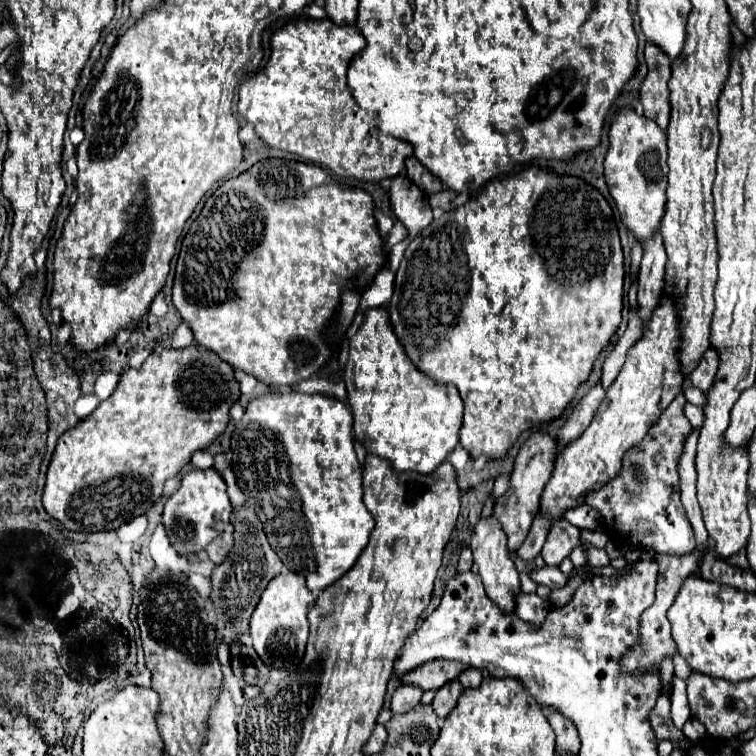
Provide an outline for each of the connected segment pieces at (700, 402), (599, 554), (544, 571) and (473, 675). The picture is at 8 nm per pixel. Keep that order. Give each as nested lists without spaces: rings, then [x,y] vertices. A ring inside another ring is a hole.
[[[686,385],[686,389],[684,389],[684,397],[686,397],[686,401],[690,401],[698,407],[704,407],[704,403],[706,403],[706,395],[700,389],[690,387],[690,385]]]
[[[584,545],[584,549],[586,549],[586,553],[588,553],[588,565],[592,565],[592,567],[596,567],[596,569],[610,565],[610,559],[608,559],[608,555],[606,555],[604,549],[596,549],[596,547],[592,547],[592,545]]]
[[[544,565],[544,567],[536,567],[536,569],[532,569],[530,573],[530,579],[532,581],[536,581],[538,585],[546,585],[546,587],[550,587],[550,589],[560,589],[560,587],[564,587],[566,585],[566,581],[568,581],[568,577],[558,569],[558,567],[550,567],[550,565]]]
[[[468,667],[464,673],[460,673],[458,681],[462,683],[462,687],[464,687],[464,689],[470,689],[470,687],[476,687],[476,685],[480,685],[480,683],[482,683],[482,673],[480,673],[478,669]]]

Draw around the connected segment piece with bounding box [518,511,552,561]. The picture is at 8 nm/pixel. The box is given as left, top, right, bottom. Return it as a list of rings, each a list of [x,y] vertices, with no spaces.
[[[540,511],[536,513],[534,521],[532,521],[532,527],[524,539],[524,543],[520,545],[518,549],[518,555],[524,559],[524,561],[534,561],[534,557],[542,551],[542,545],[546,541],[546,535],[548,535],[548,529],[550,529],[552,521],[548,521],[548,517],[544,517]]]

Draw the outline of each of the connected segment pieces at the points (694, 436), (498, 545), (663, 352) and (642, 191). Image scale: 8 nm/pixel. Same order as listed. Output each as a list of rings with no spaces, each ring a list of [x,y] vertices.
[[[692,427],[690,435],[684,441],[684,449],[678,463],[678,475],[680,475],[680,491],[682,491],[682,505],[686,507],[688,521],[694,527],[696,545],[698,549],[708,551],[708,531],[704,529],[702,511],[696,499],[696,469],[694,469],[694,455],[696,455],[696,441],[698,441],[698,429]]]
[[[494,517],[480,519],[478,525],[474,527],[470,547],[474,553],[474,563],[478,563],[478,567],[480,567],[480,577],[486,587],[488,597],[492,597],[492,601],[496,601],[500,605],[500,609],[514,611],[514,599],[520,593],[520,581],[518,581],[516,565],[506,547],[506,533],[502,531],[502,525],[498,521],[494,521]]]
[[[662,293],[658,309],[654,309],[652,317],[642,327],[642,337],[628,349],[626,363],[606,389],[606,397],[592,423],[576,441],[570,441],[558,453],[556,469],[540,501],[540,511],[544,515],[552,521],[562,519],[566,509],[584,503],[586,491],[594,491],[618,475],[622,455],[646,437],[666,405],[682,393],[684,377],[680,377],[676,369],[680,369],[680,365],[676,365],[676,305]]]
[[[622,107],[612,117],[608,141],[610,145],[604,159],[606,183],[620,211],[622,223],[638,241],[646,241],[656,233],[666,207],[666,133],[652,119],[638,115],[630,107]]]

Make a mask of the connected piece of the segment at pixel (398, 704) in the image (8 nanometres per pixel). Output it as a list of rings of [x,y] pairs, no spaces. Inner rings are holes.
[[[400,685],[390,701],[390,711],[392,713],[408,713],[416,703],[420,703],[422,689],[414,685]]]

